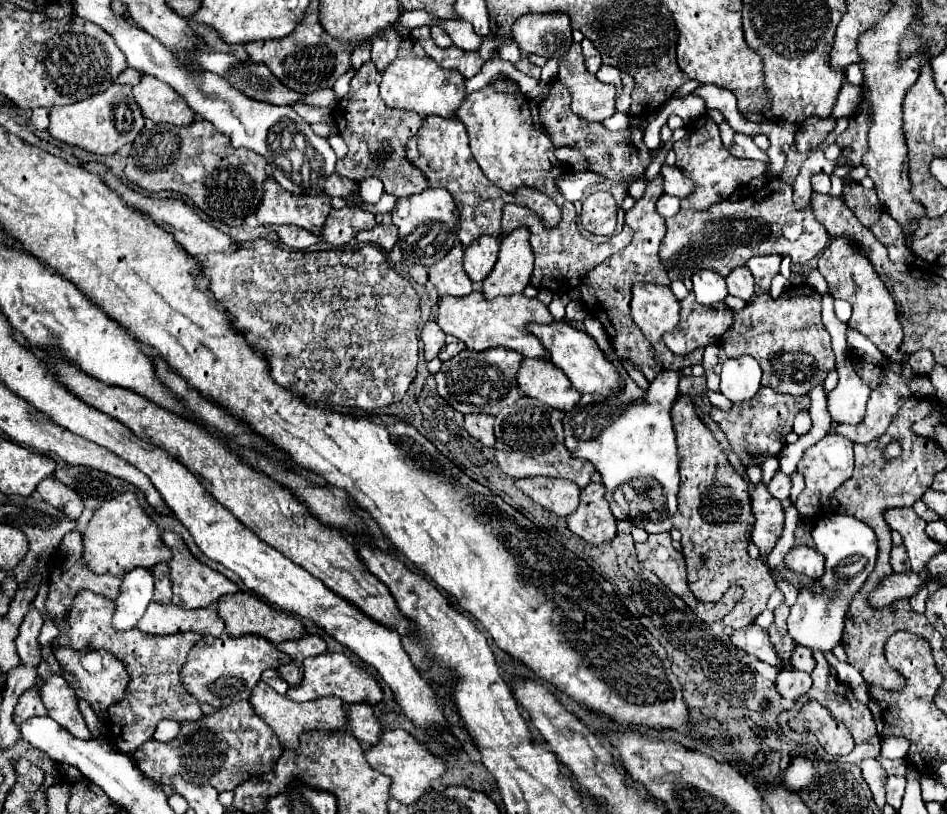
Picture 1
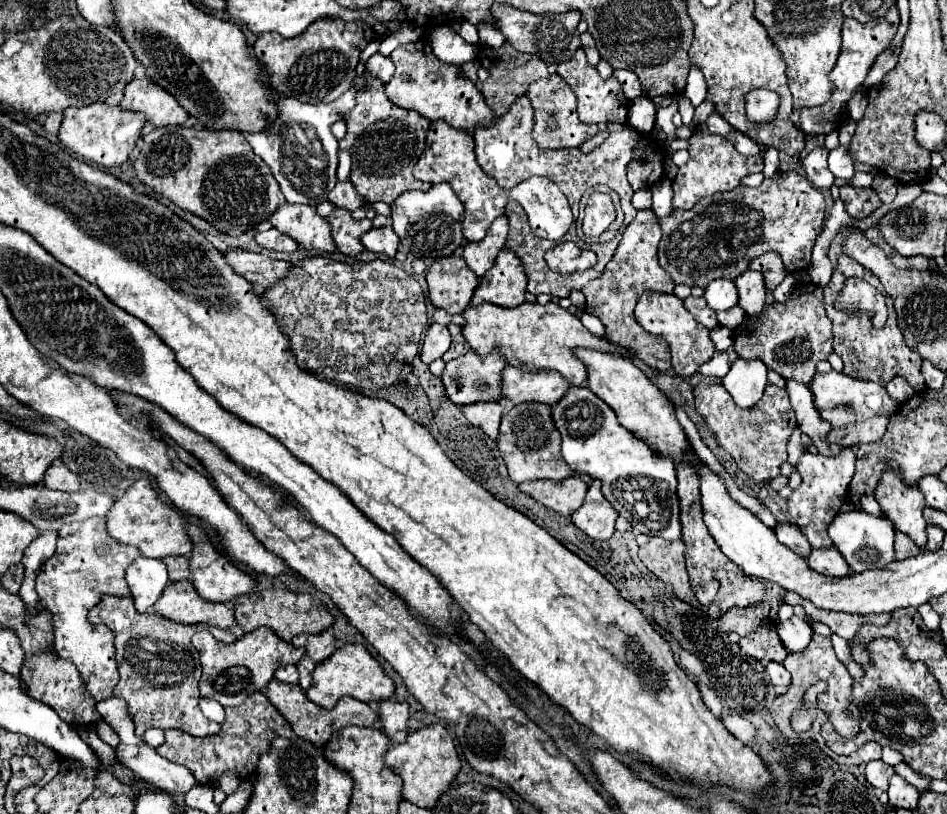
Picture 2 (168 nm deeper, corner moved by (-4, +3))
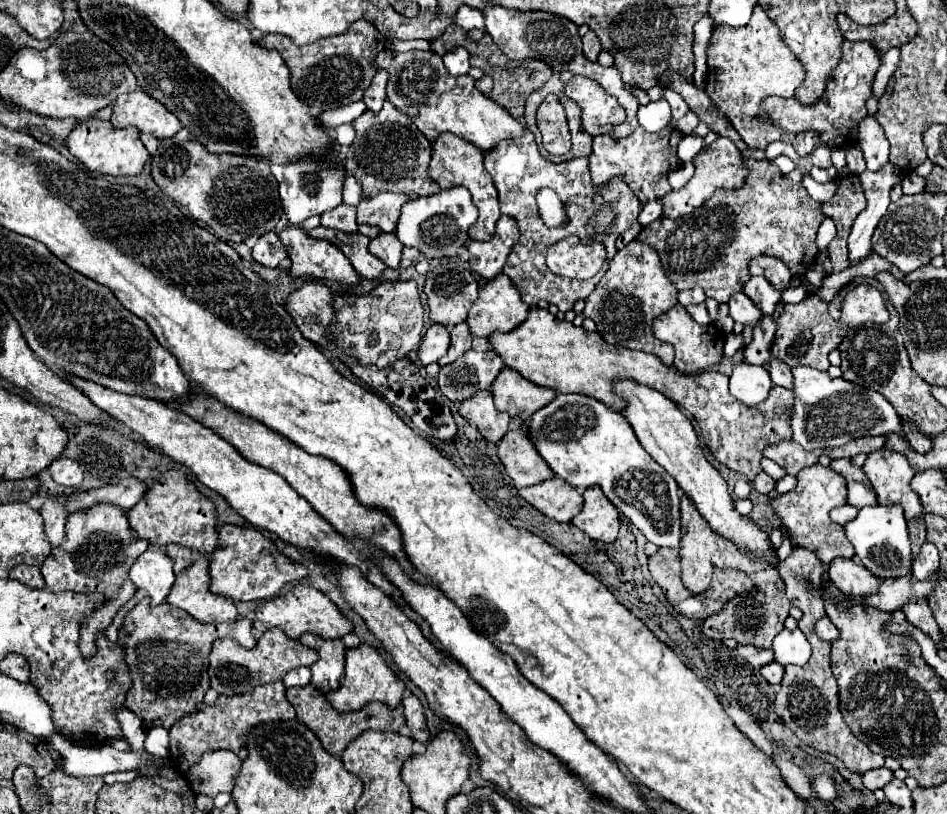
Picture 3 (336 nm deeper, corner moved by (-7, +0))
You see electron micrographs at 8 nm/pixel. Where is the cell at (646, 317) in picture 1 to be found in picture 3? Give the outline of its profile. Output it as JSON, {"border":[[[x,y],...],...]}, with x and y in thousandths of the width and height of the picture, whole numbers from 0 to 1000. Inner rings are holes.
{"border":[[[714,375],[712,382],[705,382],[701,387],[697,387],[695,392],[691,392],[691,412],[693,416],[701,419],[701,421],[707,421],[714,431],[714,439],[712,439],[712,451],[718,456],[718,458],[739,458],[752,448],[756,448],[762,439],[765,439],[765,419],[767,419],[767,412],[754,402],[754,399],[748,399],[748,402],[741,402],[737,399],[720,375]]]}

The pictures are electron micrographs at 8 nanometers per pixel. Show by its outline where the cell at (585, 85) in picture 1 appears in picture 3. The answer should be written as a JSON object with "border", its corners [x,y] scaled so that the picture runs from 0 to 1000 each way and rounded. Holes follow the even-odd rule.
{"border":[[[606,92],[604,100],[598,104],[596,114],[612,129],[615,156],[625,168],[644,163],[661,146],[661,139],[650,127],[650,122],[646,122],[629,100],[621,95]]]}

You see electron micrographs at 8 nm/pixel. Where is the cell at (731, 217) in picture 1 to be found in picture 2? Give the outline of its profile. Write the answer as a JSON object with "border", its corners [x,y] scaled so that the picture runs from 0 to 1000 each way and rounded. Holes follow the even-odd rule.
{"border":[[[820,211],[816,219],[808,219],[799,231],[780,229],[772,236],[753,238],[738,246],[732,258],[711,258],[706,265],[698,268],[696,275],[700,283],[700,292],[696,297],[696,324],[709,337],[713,349],[736,349],[740,354],[744,354],[744,349],[755,342],[778,342],[782,334],[789,332],[795,317],[812,307],[825,312],[831,334],[839,334],[844,329],[852,332],[856,324],[856,307],[869,280],[869,270],[869,238],[842,211]]]}

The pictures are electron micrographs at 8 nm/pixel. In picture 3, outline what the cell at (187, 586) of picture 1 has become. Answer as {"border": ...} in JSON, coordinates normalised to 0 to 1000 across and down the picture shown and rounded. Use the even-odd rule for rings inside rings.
{"border":[[[232,645],[230,674],[222,687],[222,726],[247,738],[270,738],[291,731],[302,716],[317,714],[325,706],[319,692],[310,692],[300,684],[291,670],[268,647]]]}

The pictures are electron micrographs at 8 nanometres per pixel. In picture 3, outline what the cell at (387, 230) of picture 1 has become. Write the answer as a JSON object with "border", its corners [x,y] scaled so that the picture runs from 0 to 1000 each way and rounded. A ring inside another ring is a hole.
{"border":[[[401,286],[397,294],[391,296],[391,311],[399,318],[403,318],[412,330],[422,328],[422,311],[424,299],[416,286]]]}

